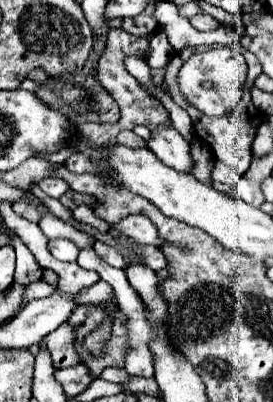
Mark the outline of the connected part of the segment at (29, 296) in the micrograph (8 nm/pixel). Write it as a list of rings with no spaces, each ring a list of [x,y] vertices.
[[[40,279],[40,281],[36,281],[36,283],[32,283],[32,285],[28,285],[26,287],[26,301],[22,301],[22,307],[28,303],[28,301],[32,301],[32,299],[42,299],[42,297],[50,297],[54,293],[54,285],[50,285],[50,283],[46,283],[44,279]]]

